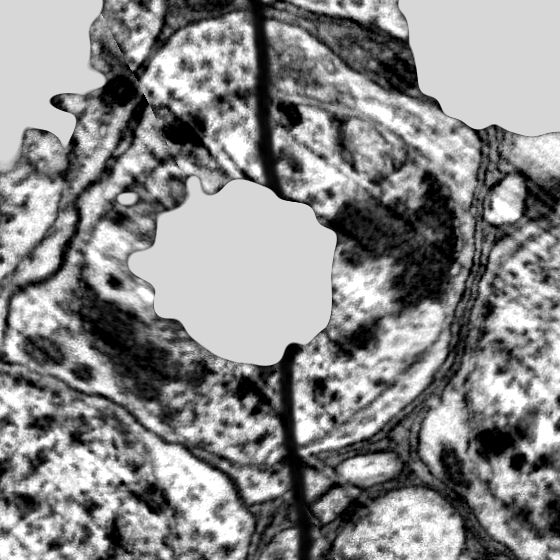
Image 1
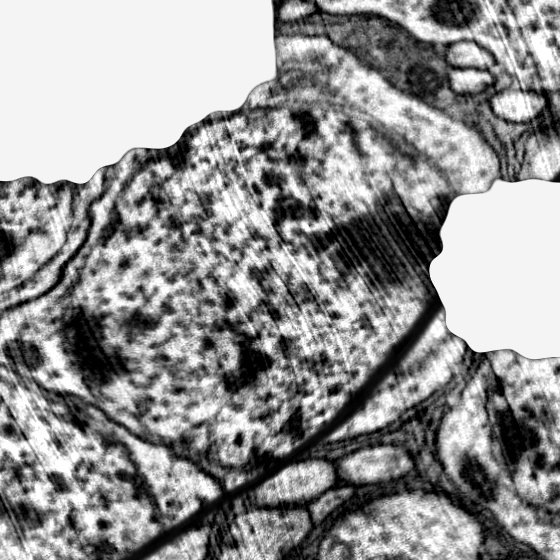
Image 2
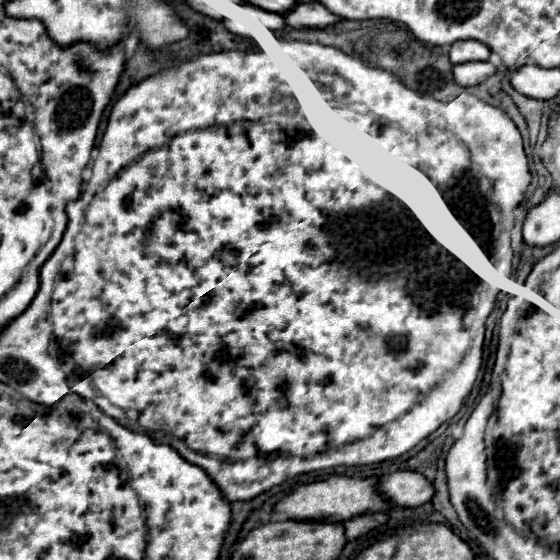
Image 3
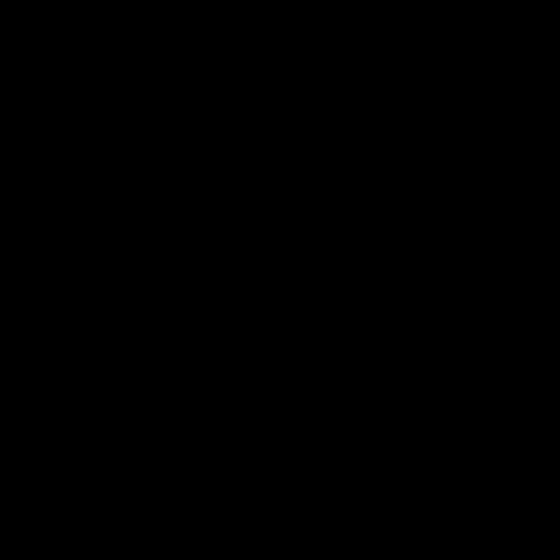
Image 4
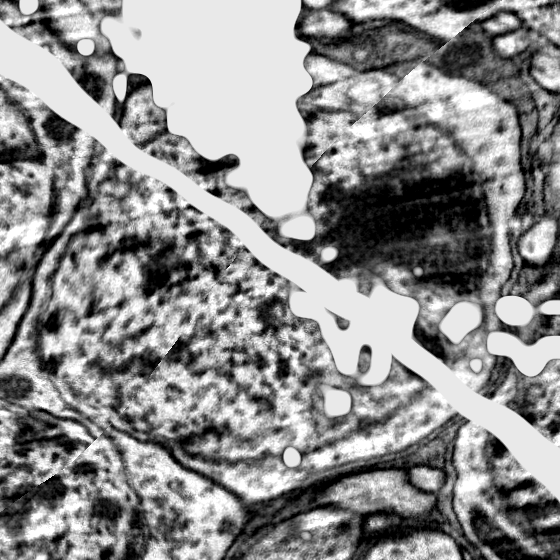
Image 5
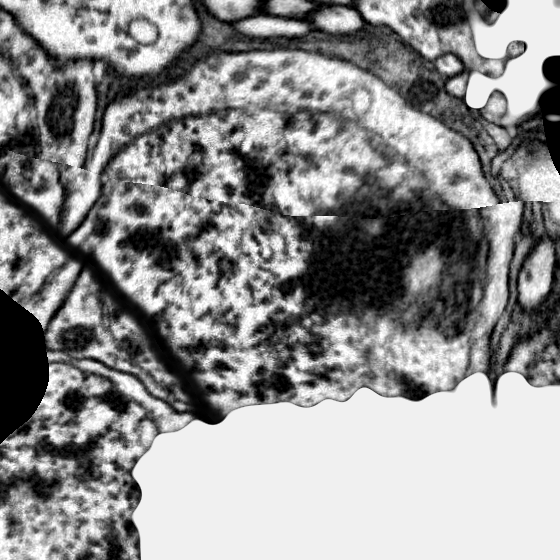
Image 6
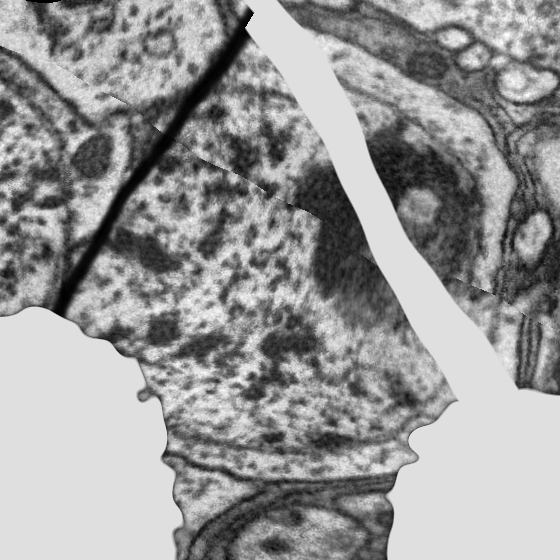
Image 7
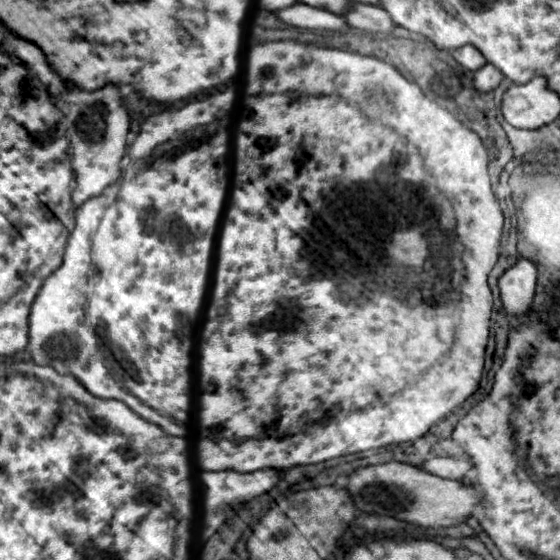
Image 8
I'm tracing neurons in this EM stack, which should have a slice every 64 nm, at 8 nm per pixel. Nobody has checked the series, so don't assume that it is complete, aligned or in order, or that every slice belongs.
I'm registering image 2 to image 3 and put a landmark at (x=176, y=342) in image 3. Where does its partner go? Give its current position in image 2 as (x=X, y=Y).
(x=201, y=348)

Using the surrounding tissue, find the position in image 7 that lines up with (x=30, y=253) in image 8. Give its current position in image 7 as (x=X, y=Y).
(x=28, y=294)

